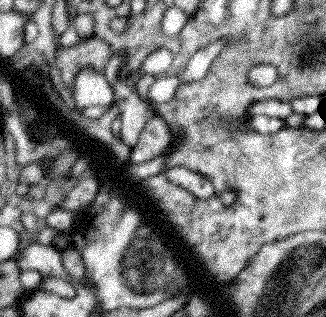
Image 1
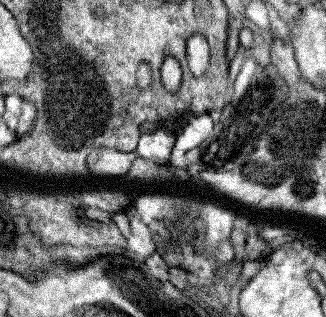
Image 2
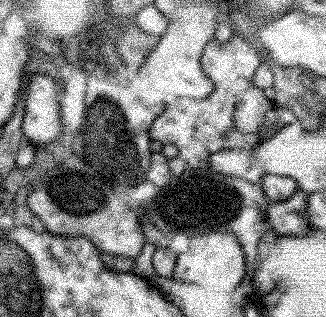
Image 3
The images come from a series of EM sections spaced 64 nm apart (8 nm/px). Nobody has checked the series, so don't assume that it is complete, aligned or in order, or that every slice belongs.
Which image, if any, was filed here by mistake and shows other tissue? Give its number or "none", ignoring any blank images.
3

